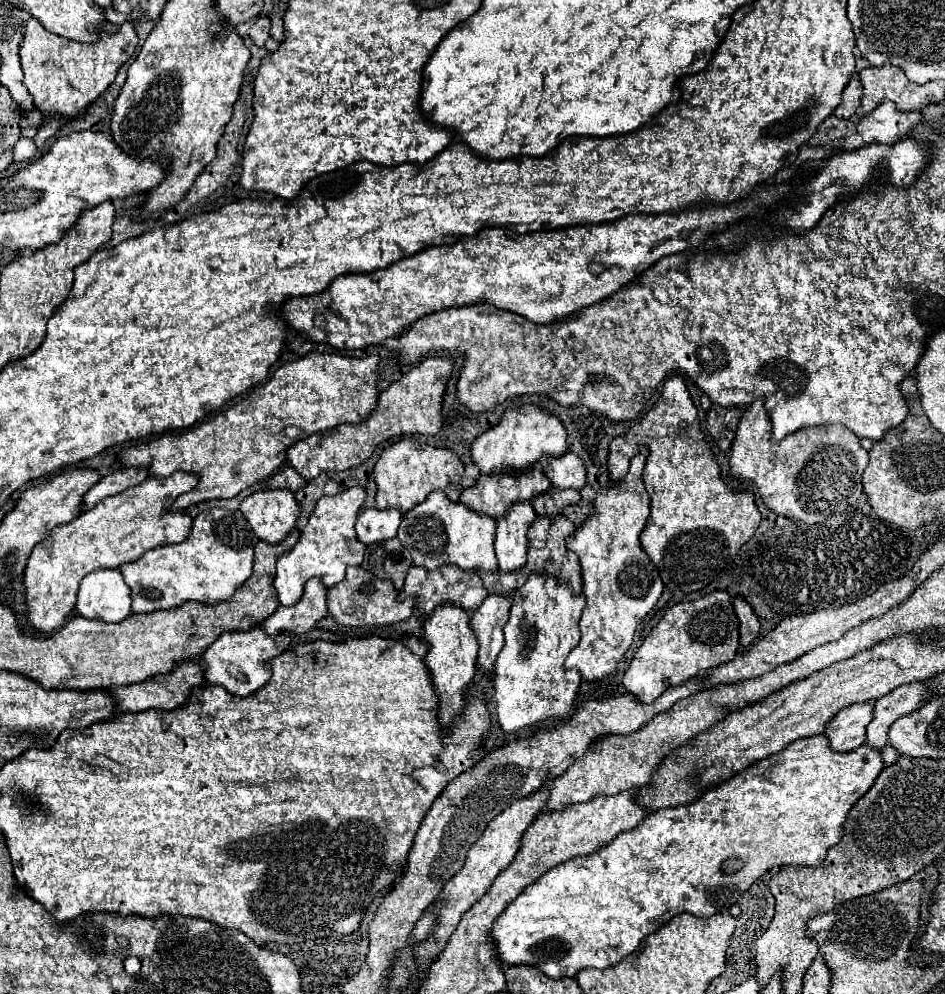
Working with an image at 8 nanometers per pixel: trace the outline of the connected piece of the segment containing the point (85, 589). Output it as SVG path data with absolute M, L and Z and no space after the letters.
M95 570L81 580L79 600L75 606L79 616L97 618L103 622L121 622L131 614L131 588L125 584L121 570Z

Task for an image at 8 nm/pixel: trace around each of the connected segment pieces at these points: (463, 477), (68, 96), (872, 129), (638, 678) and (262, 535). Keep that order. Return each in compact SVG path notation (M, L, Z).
M403 438L397 444L387 446L373 468L373 476L377 482L377 498L375 498L377 508L379 510L399 508L401 512L407 512L415 504L423 502L433 488L443 490L449 496L449 500L457 502L461 490L475 484L475 480L465 474L463 462L453 450L419 444L413 438Z
M31 18L25 24L25 34L19 48L21 66L25 72L23 84L27 86L35 108L45 120L77 120L87 114L89 104L93 104L93 100L115 80L117 70L127 58L133 56L137 42L139 38L135 34L133 22L125 22L119 30L111 32L111 36L101 34L97 44L81 44L51 34L41 26L39 20Z
M885 100L875 110L865 114L857 122L857 132L865 140L865 144L881 142L881 144L893 144L897 140L907 138L907 132L911 126L921 120L919 112L899 112L893 102Z
M717 590L699 600L681 602L669 608L659 624L643 640L643 644L637 648L621 682L627 692L633 694L639 702L651 704L667 690L667 684L679 686L691 678L697 678L699 674L705 674L705 670L711 670L713 666L729 662L731 658L735 658L737 648L739 622L731 598L727 592Z
M259 490L241 502L241 512L259 540L279 544L295 528L301 508L291 490Z

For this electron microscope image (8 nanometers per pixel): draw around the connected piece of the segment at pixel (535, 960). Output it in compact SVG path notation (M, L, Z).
M822 734L796 740L793 744L787 746L785 750L781 750L779 754L771 754L769 758L763 758L761 762L755 762L753 766L749 766L749 770L743 770L741 774L737 774L737 776L733 776L733 778L729 778L729 780L725 780L725 782L721 782L717 786L711 786L709 790L705 790L691 804L685 804L685 806L679 806L679 808L669 808L669 810L657 810L657 812L645 816L645 820L641 820L639 826L635 826L633 830L621 832L609 846L601 848L599 852L595 852L595 854L591 854L587 858L573 858L573 860L549 870L533 886L527 886L523 890L523 894L517 896L517 900L511 902L507 906L507 910L495 920L493 936L495 936L499 958L501 958L501 962L505 966L513 966L513 964L537 966L549 978L577 976L583 968L609 968L609 966L613 966L617 962L621 962L633 950L637 950L637 946L641 944L641 940L645 936L653 934L659 926L663 926L665 922L669 922L677 914L689 912L689 914L699 916L699 918L709 918L713 914L725 912L725 906L733 906L749 890L749 886L755 880L759 880L773 866L785 866L785 864L819 866L825 860L825 856L827 856L827 850L841 840L841 836L843 836L843 828L841 826L845 822L847 812L873 786L873 782L875 782L875 778L879 776L881 770L883 770L883 760L881 760L881 750L877 750L877 748L871 748L871 746L863 744L859 748L851 750L851 752L833 752L829 748L829 740Z

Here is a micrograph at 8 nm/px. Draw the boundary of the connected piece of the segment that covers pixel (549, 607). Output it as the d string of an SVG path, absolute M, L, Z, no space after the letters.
M531 574L527 582L515 590L513 594L513 606L509 622L505 624L505 646L501 654L497 656L495 670L493 670L493 700L499 714L499 724L503 732L517 732L525 726L533 726L541 720L557 718L563 720L573 712L575 694L581 682L581 676L577 670L565 668L565 658L569 652L579 644L579 620L581 612L585 608L585 596L575 596L565 580L543 576L543 574Z

